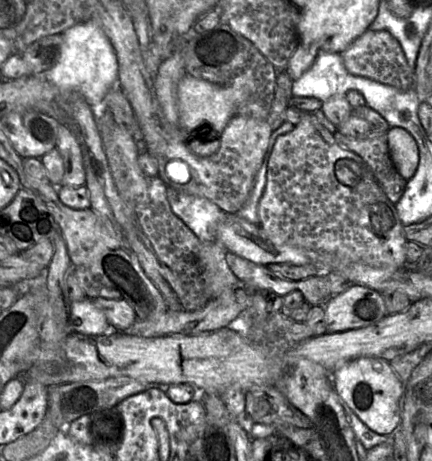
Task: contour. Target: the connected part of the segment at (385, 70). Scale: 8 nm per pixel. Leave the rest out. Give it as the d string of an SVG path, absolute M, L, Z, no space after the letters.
M369 28L340 55L346 70L352 75L365 77L399 90L414 87L414 72L407 63L400 43L385 30L373 31Z

